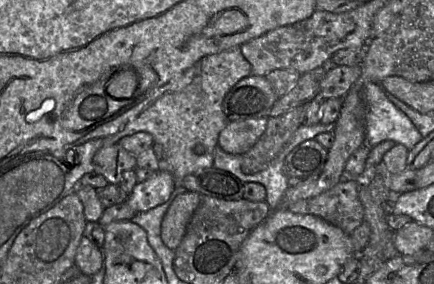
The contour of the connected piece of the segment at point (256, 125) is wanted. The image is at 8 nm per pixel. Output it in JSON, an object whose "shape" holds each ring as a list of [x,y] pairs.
{"shape":[[[267,117],[229,121],[218,137],[218,146],[230,154],[244,154],[264,133]]]}

